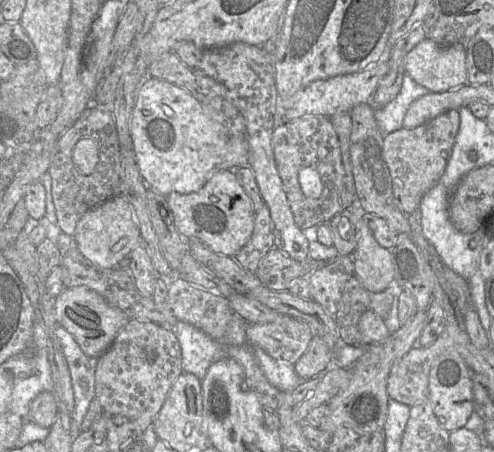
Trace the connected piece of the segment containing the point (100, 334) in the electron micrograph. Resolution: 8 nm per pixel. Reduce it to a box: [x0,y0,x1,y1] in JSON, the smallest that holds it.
[55,286,130,358]

